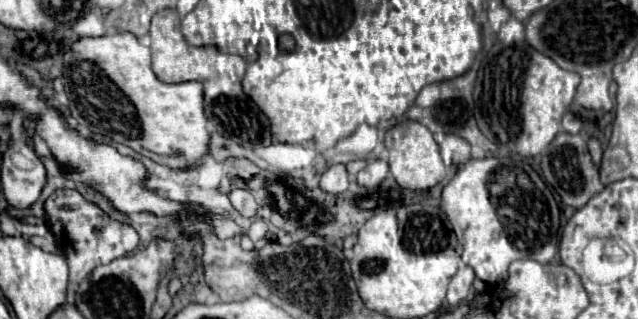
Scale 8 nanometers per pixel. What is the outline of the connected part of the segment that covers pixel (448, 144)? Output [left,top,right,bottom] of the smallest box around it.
[440,133,470,165]

